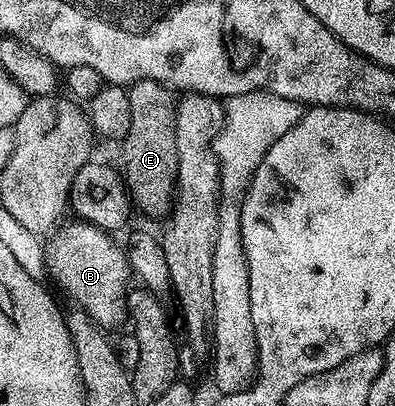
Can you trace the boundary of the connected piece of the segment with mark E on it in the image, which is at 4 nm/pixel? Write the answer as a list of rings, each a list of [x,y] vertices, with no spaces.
[[[137,80],[129,85],[128,102],[132,105],[132,126],[128,126],[128,134],[120,141],[122,148],[122,164],[120,172],[126,181],[133,205],[142,210],[146,216],[165,217],[169,213],[178,181],[178,151],[176,150],[176,96],[169,88],[165,88],[155,80]]]

